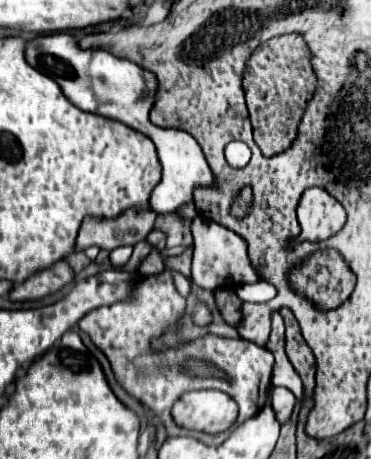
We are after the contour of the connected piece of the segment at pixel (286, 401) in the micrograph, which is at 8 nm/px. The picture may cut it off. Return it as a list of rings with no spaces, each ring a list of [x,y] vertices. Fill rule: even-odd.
[[[274,387],[274,391],[272,391],[272,409],[274,409],[274,415],[276,415],[280,425],[286,425],[290,421],[294,405],[296,405],[296,397],[290,389]]]

